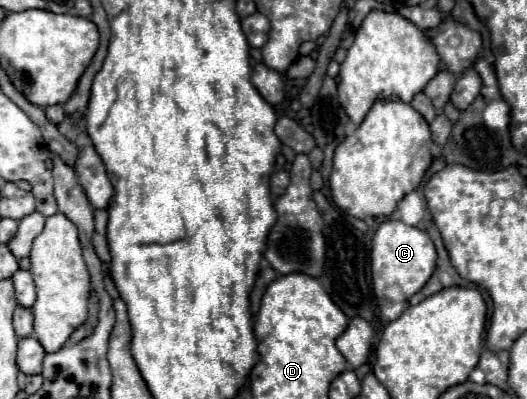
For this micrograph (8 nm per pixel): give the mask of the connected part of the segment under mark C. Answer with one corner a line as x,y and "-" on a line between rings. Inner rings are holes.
386,221
376,229
372,239
372,283
381,310
381,322
389,323
403,313
408,299
418,293
432,277
434,267
436,249
424,231
402,221

